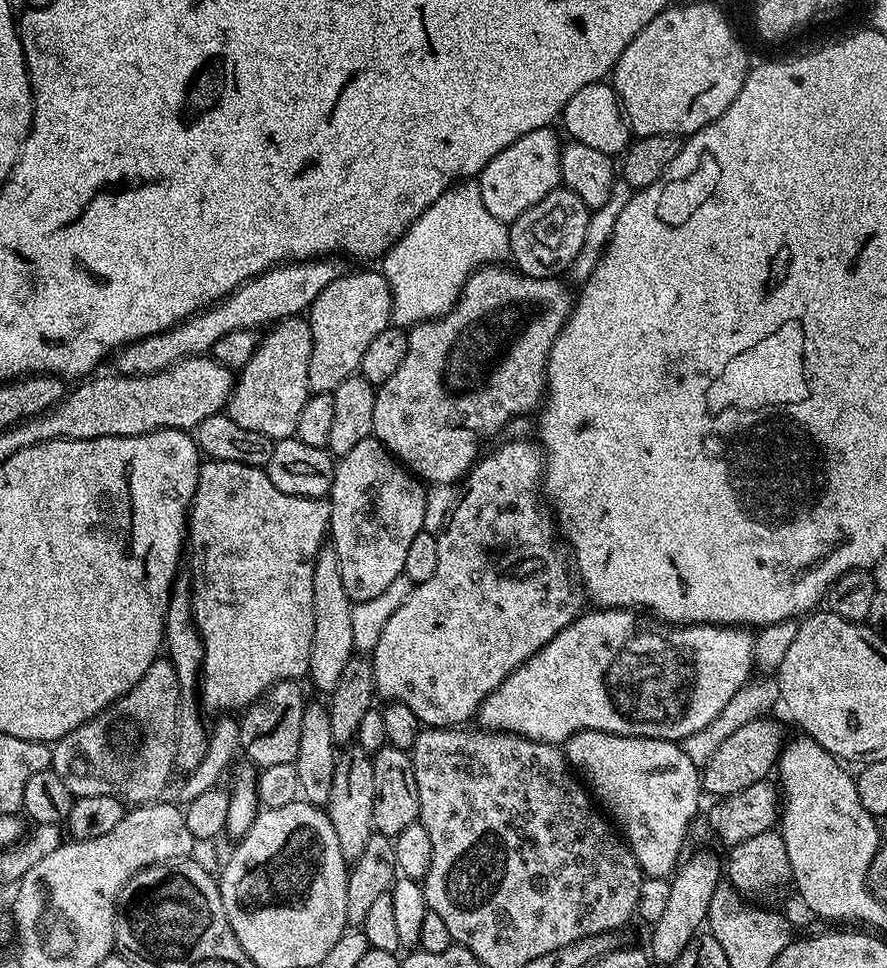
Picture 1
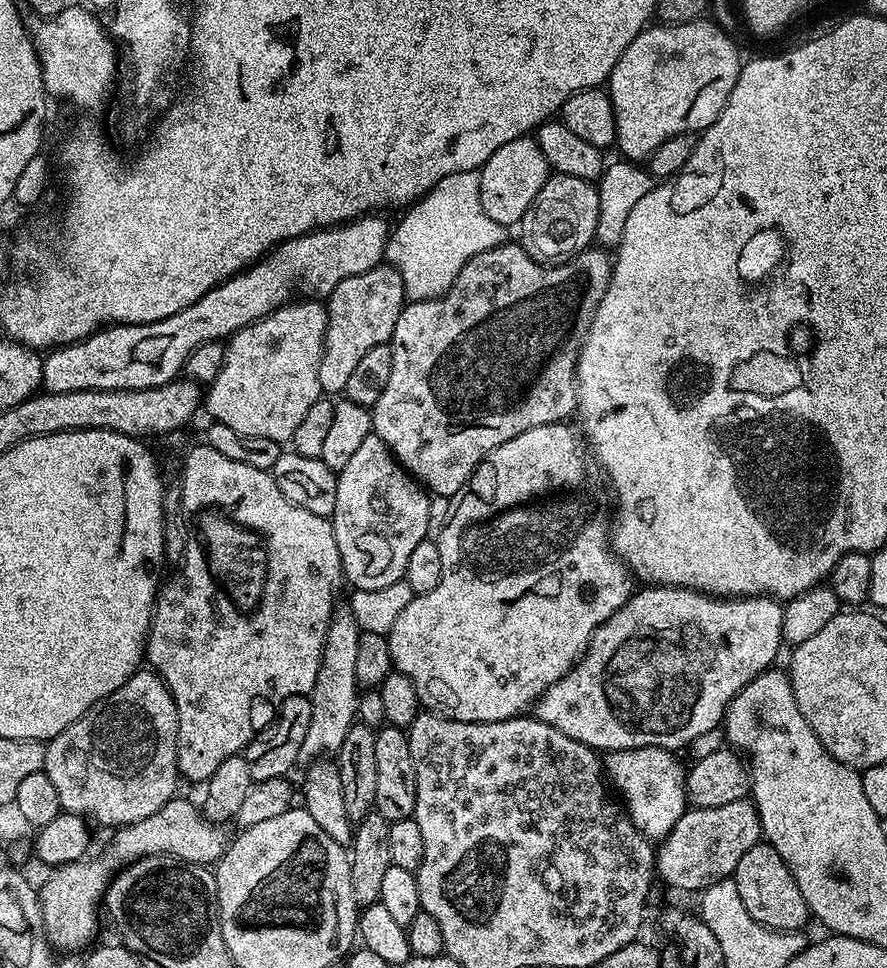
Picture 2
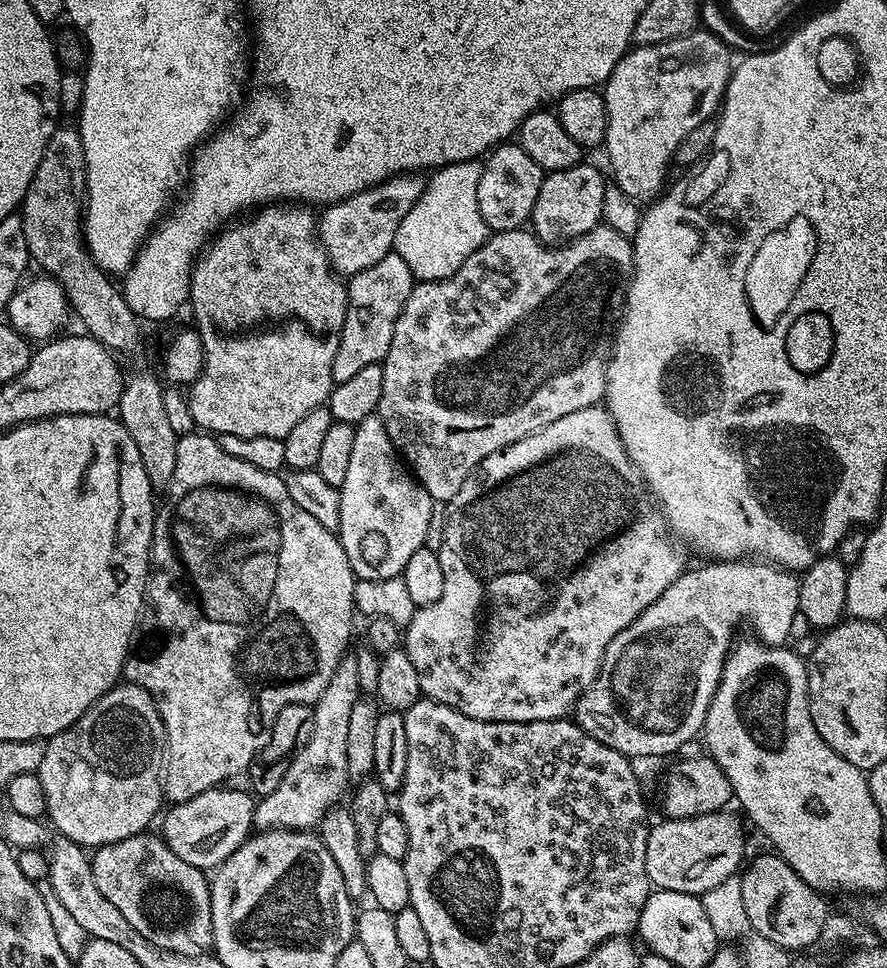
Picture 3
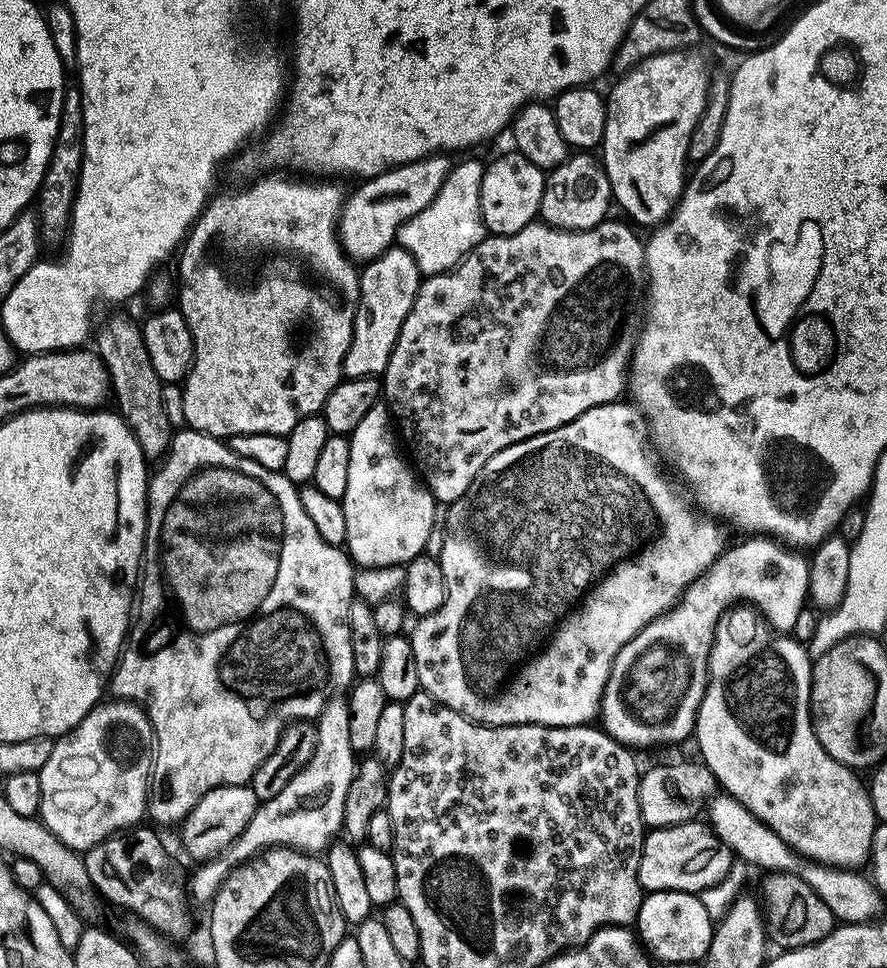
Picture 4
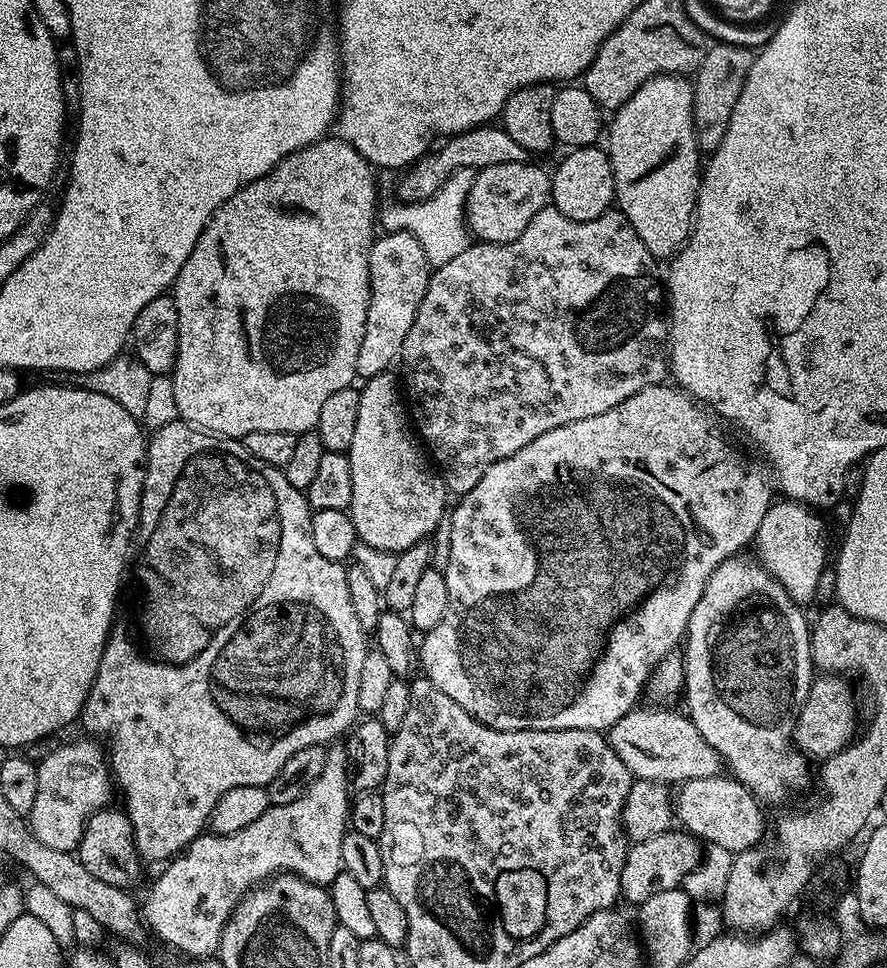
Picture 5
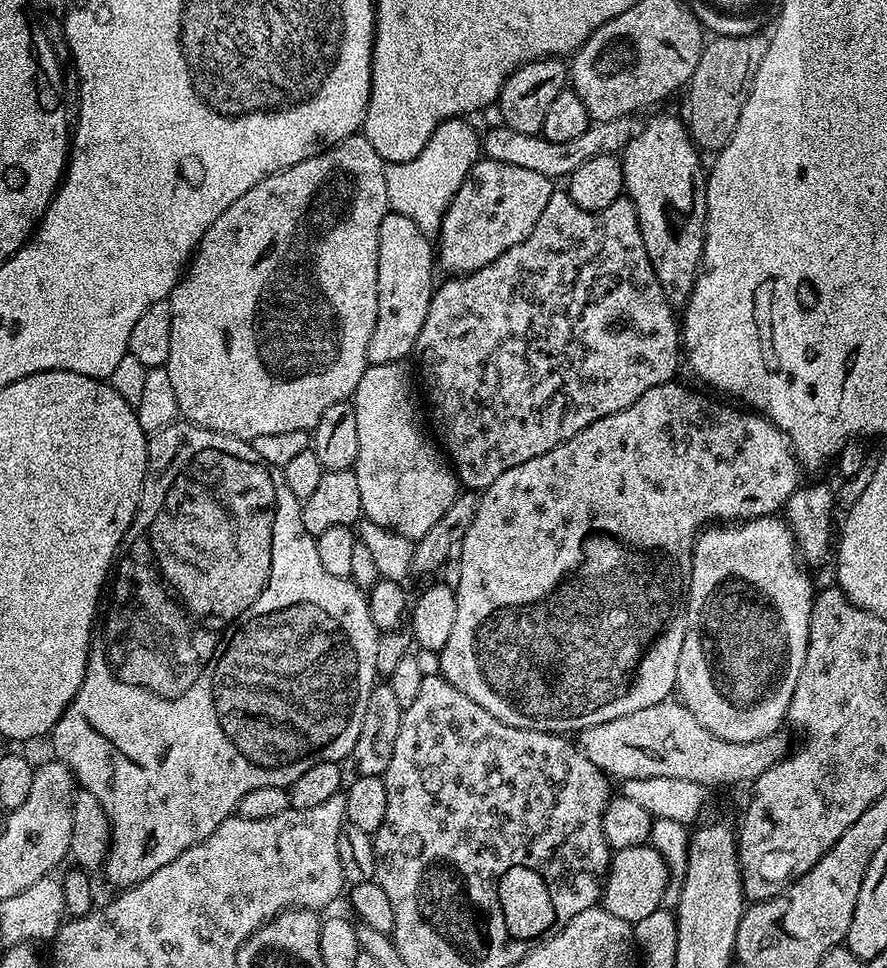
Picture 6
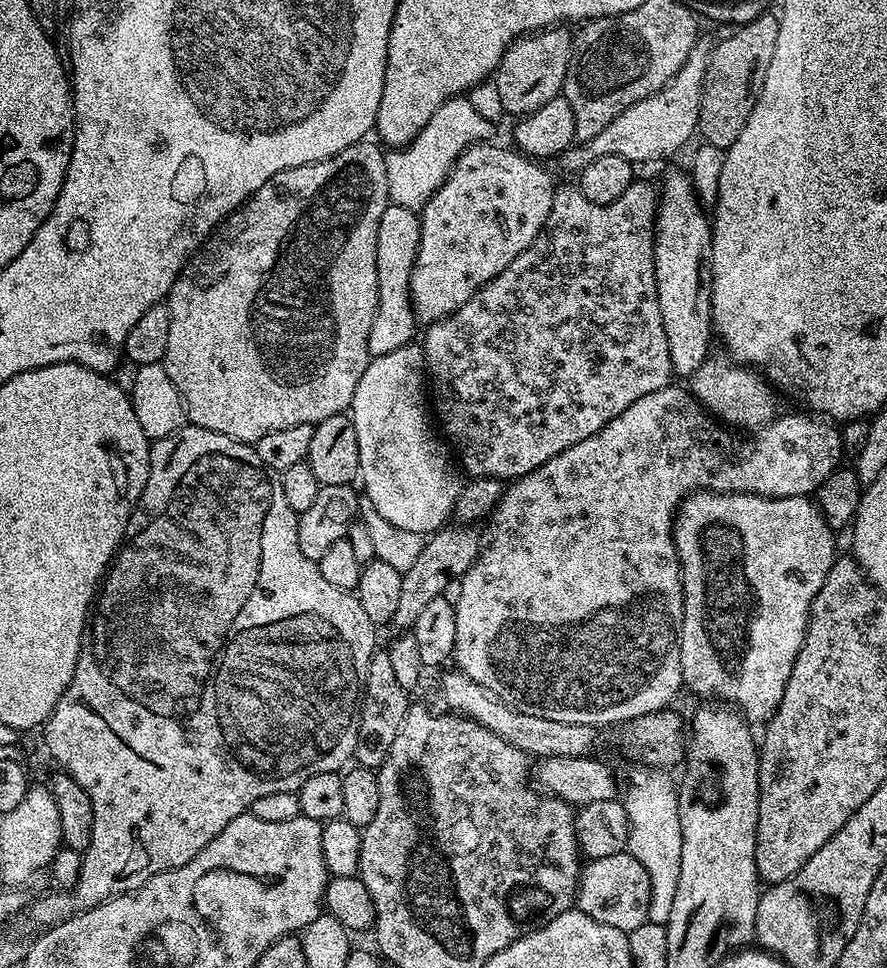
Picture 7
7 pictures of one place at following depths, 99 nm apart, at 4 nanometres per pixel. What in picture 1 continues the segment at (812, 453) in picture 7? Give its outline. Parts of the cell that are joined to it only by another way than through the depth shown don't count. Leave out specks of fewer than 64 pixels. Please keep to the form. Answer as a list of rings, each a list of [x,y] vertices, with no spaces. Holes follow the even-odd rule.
[[[531,439],[509,440],[501,445],[489,456],[481,455],[467,473],[464,497],[436,536],[438,567],[434,569],[434,578],[426,578],[426,582],[413,587],[370,651],[376,696],[384,702],[410,706],[421,725],[430,728],[467,725],[480,703],[515,668],[542,650],[554,634],[570,626],[586,604],[581,589],[574,583],[569,557],[556,549],[558,525],[542,495],[541,449]]]

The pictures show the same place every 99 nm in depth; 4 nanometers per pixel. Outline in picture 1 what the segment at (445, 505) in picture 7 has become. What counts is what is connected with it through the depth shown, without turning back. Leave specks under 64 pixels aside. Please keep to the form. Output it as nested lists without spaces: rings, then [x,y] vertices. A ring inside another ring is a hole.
[[[367,436],[362,442],[358,442],[358,446],[354,446],[354,450],[350,450],[350,454],[339,457],[336,464],[336,473],[332,479],[332,490],[330,493],[330,503],[332,505],[332,523],[330,525],[330,536],[334,541],[334,547],[338,558],[342,562],[342,582],[346,586],[346,594],[353,602],[365,601],[377,598],[378,594],[382,594],[386,590],[386,586],[390,586],[396,578],[402,575],[406,566],[406,553],[410,551],[410,542],[414,542],[414,538],[418,538],[418,534],[425,531],[426,524],[424,519],[428,516],[428,496],[424,493],[425,485],[421,483],[417,477],[413,476],[387,448],[384,447],[382,441],[376,439],[375,436]]]

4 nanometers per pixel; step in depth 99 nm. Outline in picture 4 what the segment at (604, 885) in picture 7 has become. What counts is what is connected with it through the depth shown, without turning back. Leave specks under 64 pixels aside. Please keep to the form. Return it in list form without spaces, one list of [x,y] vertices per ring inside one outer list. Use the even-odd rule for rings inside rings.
[[[693,818],[685,824],[671,824],[668,828],[653,828],[644,837],[642,858],[638,862],[640,887],[649,892],[695,892],[714,886],[727,874],[733,862],[732,851],[724,845],[707,823]]]

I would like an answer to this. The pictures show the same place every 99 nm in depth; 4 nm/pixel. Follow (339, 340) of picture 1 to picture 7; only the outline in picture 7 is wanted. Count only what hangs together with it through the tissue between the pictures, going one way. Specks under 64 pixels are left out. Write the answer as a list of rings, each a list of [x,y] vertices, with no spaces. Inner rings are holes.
[[[389,202],[386,210],[382,210],[382,218],[378,218],[378,238],[376,239],[378,310],[370,326],[369,357],[402,350],[402,346],[411,344],[417,339],[418,321],[416,312],[412,309],[410,278],[412,267],[418,258],[418,242],[421,238],[420,212]]]

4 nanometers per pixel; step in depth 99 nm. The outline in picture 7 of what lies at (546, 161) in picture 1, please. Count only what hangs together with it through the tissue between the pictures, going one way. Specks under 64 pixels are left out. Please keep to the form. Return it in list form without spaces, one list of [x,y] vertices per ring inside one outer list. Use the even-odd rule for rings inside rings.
[[[496,142],[470,145],[420,212],[422,238],[410,278],[417,321],[435,322],[452,315],[481,286],[502,274],[544,228],[552,205],[552,176],[547,167],[509,148],[499,148]]]

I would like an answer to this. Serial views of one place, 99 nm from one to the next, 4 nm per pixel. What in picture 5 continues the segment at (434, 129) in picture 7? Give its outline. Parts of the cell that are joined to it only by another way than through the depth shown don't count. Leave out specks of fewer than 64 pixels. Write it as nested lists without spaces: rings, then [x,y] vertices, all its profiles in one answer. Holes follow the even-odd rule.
[[[465,170],[449,177],[447,182],[428,200],[415,202],[395,202],[379,209],[378,224],[384,232],[409,232],[418,238],[429,265],[433,269],[441,268],[446,262],[458,258],[462,250],[470,243],[470,233],[464,218],[464,207],[468,201],[473,173]]]

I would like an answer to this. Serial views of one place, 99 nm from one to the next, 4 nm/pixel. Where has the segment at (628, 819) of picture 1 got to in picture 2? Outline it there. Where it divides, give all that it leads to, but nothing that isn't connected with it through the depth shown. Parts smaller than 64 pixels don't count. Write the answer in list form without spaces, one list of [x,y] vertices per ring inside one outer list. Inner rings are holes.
[[[646,746],[609,752],[602,760],[603,771],[611,787],[620,791],[618,796],[629,818],[636,829],[653,842],[663,841],[670,830],[674,830],[674,822],[678,822],[689,807],[688,791],[684,785],[686,768],[680,765],[676,756],[679,755],[675,751]]]

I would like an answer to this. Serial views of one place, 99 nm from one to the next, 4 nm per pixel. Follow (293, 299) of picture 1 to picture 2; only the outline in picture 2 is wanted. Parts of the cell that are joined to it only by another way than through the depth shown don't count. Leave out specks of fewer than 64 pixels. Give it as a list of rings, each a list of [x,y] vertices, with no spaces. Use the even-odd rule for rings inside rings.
[[[365,214],[346,224],[330,228],[318,228],[305,236],[295,236],[293,240],[285,240],[283,244],[272,249],[263,258],[235,276],[217,284],[198,302],[186,306],[186,310],[178,310],[178,314],[170,314],[170,318],[162,318],[149,324],[117,324],[105,326],[84,340],[75,344],[65,344],[63,348],[53,348],[44,356],[43,391],[70,392],[72,390],[150,390],[158,386],[166,386],[171,380],[177,379],[184,371],[184,363],[206,342],[215,340],[224,342],[238,330],[266,318],[271,312],[277,312],[293,299],[295,292],[304,292],[308,298],[327,298],[338,286],[338,282],[346,282],[346,278],[354,278],[354,274],[366,274],[366,270],[374,270],[384,260],[384,251],[388,245],[390,224],[380,214]]]

